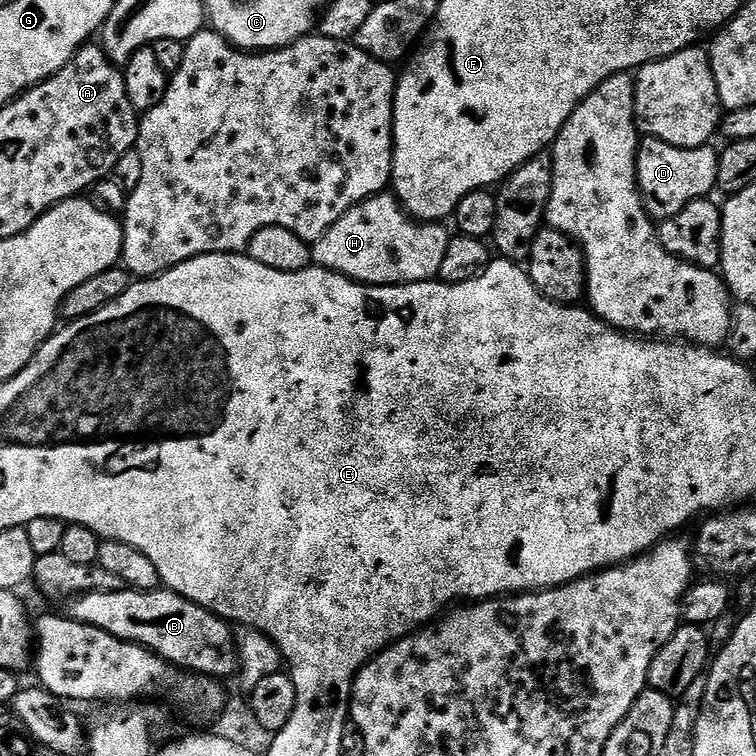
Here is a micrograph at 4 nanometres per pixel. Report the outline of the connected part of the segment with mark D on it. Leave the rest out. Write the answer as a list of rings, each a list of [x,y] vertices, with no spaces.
[[[644,136],[636,150],[636,185],[640,188],[640,197],[648,215],[656,222],[674,218],[674,214],[690,206],[690,202],[711,197],[712,191],[715,193],[718,188],[719,161],[720,152],[712,146],[679,148],[653,136]]]

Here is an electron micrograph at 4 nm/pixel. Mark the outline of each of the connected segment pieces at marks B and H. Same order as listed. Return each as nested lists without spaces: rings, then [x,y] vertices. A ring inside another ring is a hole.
[[[88,592],[67,601],[66,608],[68,619],[106,630],[106,634],[114,634],[114,638],[141,644],[177,669],[196,672],[192,674],[197,677],[224,682],[240,667],[237,637],[229,621],[220,619],[176,592]]]
[[[385,190],[378,196],[372,196],[361,204],[356,204],[326,234],[319,236],[311,245],[312,264],[318,268],[328,268],[348,280],[358,284],[421,284],[437,279],[442,270],[442,258],[446,255],[446,246],[450,232],[440,222],[414,220],[396,199],[391,191]]]

